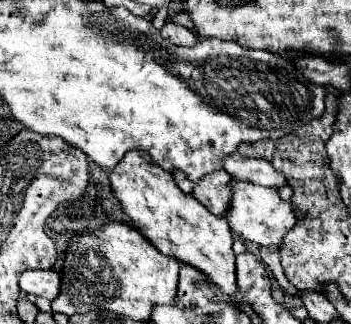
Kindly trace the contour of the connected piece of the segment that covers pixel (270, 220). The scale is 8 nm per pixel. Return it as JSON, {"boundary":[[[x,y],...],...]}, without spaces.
{"boundary":[[[231,181],[229,189],[231,189],[231,203],[223,217],[229,221],[231,231],[239,239],[253,241],[257,245],[279,245],[283,235],[295,225],[297,219],[293,213],[293,205],[289,201],[283,201],[275,189],[251,185],[245,181]]]}

